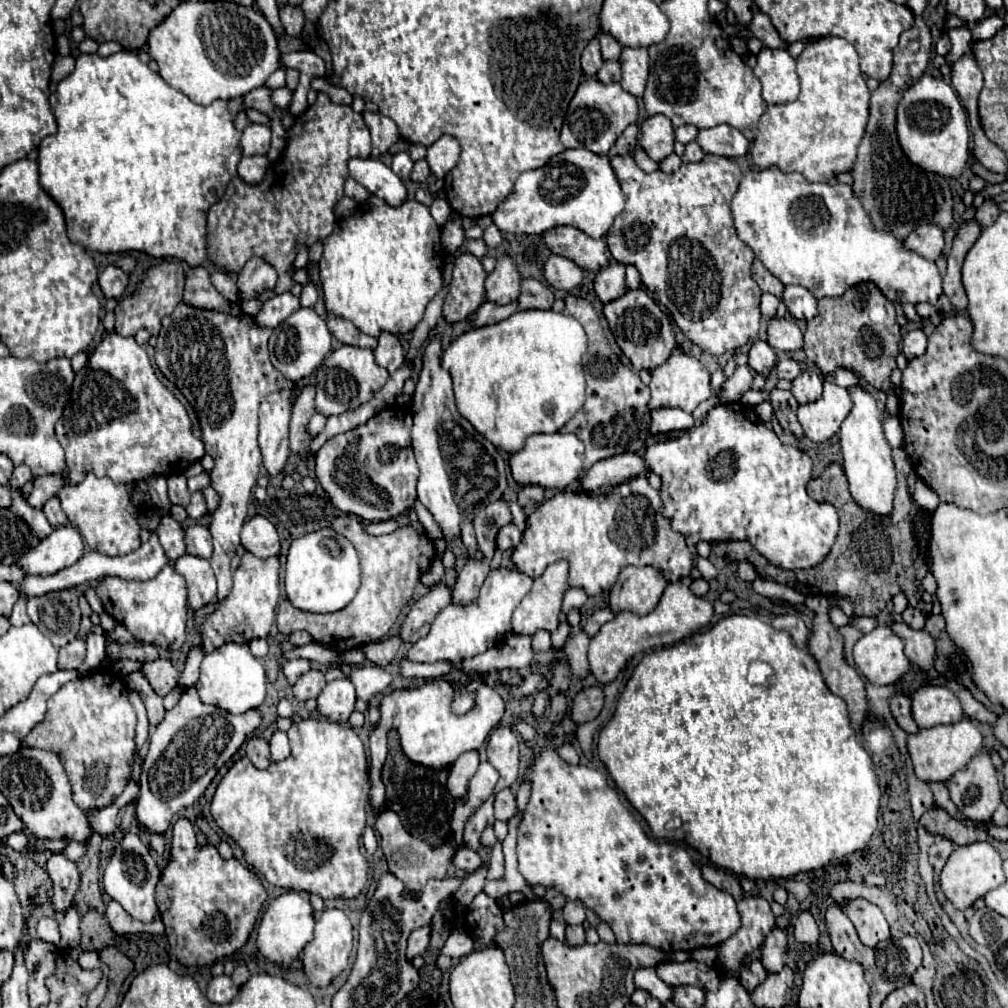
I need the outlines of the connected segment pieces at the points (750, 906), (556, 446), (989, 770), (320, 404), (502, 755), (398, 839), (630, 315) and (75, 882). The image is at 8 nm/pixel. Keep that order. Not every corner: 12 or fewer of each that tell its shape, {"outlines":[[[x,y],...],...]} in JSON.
{"outlines":[[[763,897],[737,901],[739,931],[719,945],[735,971],[765,941],[775,915]],[[529,435],[509,457],[519,485],[565,489],[581,475],[583,443]],[[987,751],[949,779],[951,801],[969,819],[1001,803]],[[343,345],[315,375],[317,413],[353,411],[385,385],[371,349]],[[497,727],[487,757],[499,771],[495,791],[519,777],[519,737]],[[395,811],[375,829],[389,871],[419,893],[443,879],[455,847],[437,847],[405,831]],[[645,289],[605,303],[603,315],[637,371],[677,347],[675,329]],[[61,853],[47,861],[53,907],[67,911],[81,883],[81,869]]]}

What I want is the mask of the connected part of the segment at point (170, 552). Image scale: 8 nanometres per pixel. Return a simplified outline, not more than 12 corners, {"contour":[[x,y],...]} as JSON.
{"contour":[[161,517],[157,533],[171,563],[185,553],[183,527]]}

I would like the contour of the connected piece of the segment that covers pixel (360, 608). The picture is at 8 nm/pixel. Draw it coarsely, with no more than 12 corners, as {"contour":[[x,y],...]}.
{"contour":[[355,515],[333,521],[359,553],[363,581],[327,615],[277,609],[343,653],[389,635],[437,553],[411,525],[375,537]]}

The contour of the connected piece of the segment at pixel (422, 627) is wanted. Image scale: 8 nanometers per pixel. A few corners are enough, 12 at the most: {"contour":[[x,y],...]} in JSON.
{"contour":[[435,585],[413,603],[401,639],[415,643],[435,615],[451,603],[453,589]]}

